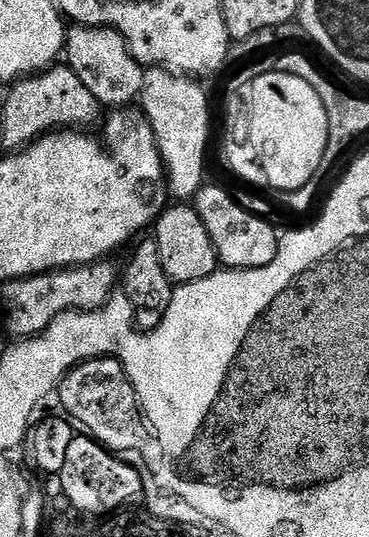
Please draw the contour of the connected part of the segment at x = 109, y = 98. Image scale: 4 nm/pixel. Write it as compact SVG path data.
M69 27L66 32L66 64L74 70L74 74L78 74L78 78L82 78L82 86L86 86L86 90L90 90L105 109L115 110L140 99L145 69L133 60L126 41L111 30Z

